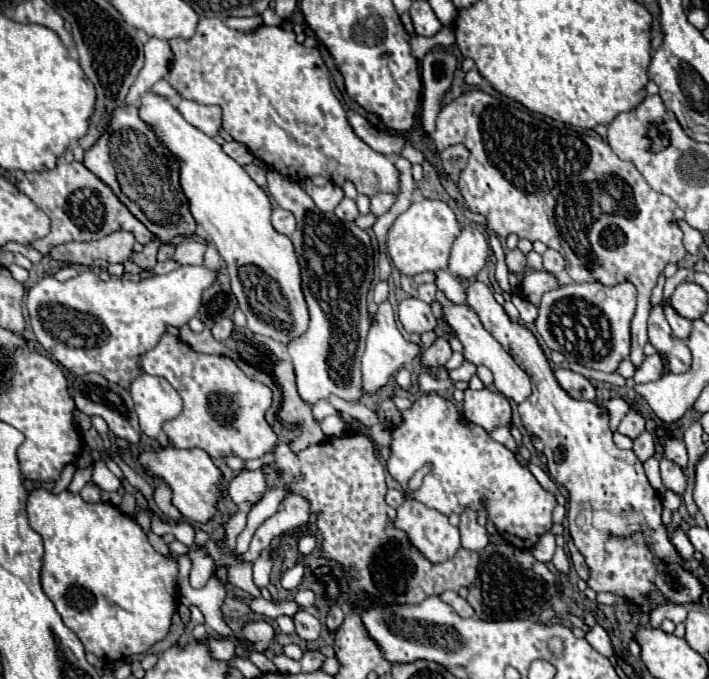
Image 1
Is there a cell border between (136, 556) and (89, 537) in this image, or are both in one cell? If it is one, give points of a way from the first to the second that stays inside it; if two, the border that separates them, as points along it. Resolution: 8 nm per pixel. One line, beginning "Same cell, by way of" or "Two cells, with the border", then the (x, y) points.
Same cell, by way of (115, 532)

